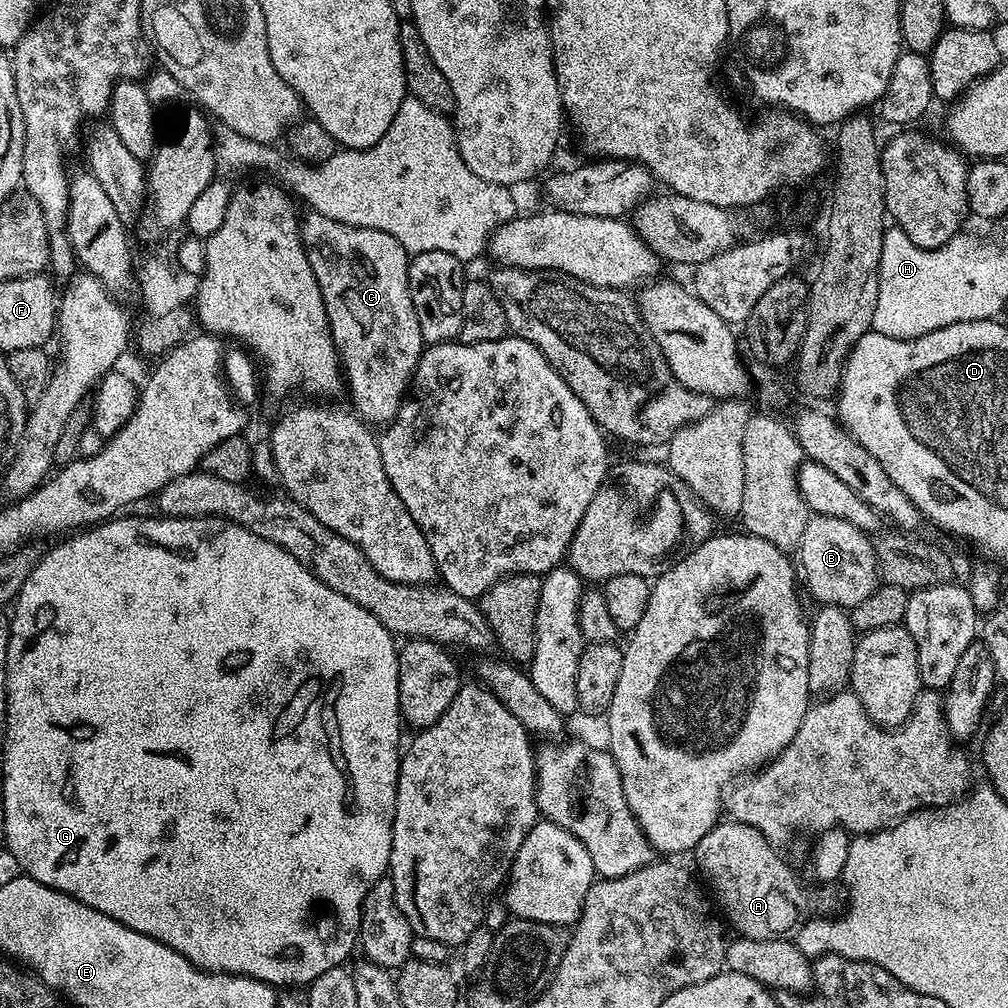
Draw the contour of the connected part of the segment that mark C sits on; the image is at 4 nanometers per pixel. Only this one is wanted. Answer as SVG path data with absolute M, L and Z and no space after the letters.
M311 210L305 213L300 221L300 241L326 306L332 340L336 344L336 351L340 353L342 372L346 377L346 392L352 395L351 407L365 424L387 426L392 423L406 399L411 378L426 347L418 326L418 314L414 314L414 302L410 298L410 255L398 239L382 230L350 226Z

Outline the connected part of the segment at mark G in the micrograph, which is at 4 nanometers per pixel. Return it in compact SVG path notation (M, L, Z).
M120 514L120 515L117 515L117 516L116 516L116 517L115 517L115 518L113 518L113 519L110 519L110 520L106 520L106 521L103 521L103 522L101 522L101 523L99 523L99 524L97 524L97 525L95 525L95 526L88 526L88 527L85 527L85 528L84 528L84 529L83 529L83 530L80 530L80 531L77 531L77 532L76 532L76 533L75 533L75 534L72 534L72 535L69 535L69 536L72 536L72 537L70 537L70 538L69 538L69 540L64 540L64 541L62 541L62 542L61 542L61 544L60 544L60 545L58 545L58 546L57 546L57 548L52 548L52 549L50 549L50 550L49 550L49 552L48 552L48 553L46 553L46 554L45 554L45 556L44 556L44 557L42 557L42 558L41 558L41 560L39 560L39 559L37 559L37 560L36 560L36 561L35 561L35 563L33 563L33 566L32 566L32 572L31 572L31 574L30 574L30 575L29 575L29 576L28 576L28 577L27 577L27 578L26 578L26 582L25 582L25 583L24 583L24 584L23 584L23 585L22 585L22 587L20 587L20 593L19 593L19 594L17 594L17 596L16 596L16 598L15 598L15 601L14 601L14 607L16 607L16 609L14 609L14 610L13 610L13 612L10 612L10 627L9 627L9 630L8 630L8 657L7 657L7 658L6 658L6 690L7 690L7 691L8 691L8 701L7 701L7 702L6 702L6 726L5 726L5 727L4 727L4 728L3 728L3 729L2 729L2 736L4 736L4 840L5 840L5 842L6 842L6 843L8 843L8 844L5 844L5 845L6 845L6 850L7 850L7 851L8 851L8 852L9 852L9 853L10 853L10 854L14 854L14 858L18 858L18 862L19 862L19 863L20 863L20 870L21 870L21 873L23 873L23 875L25 875L25 876L29 876L29 877L30 877L30 878L34 878L34 879L35 879L35 880L37 880L37 881L38 881L38 882L42 882L42 886L50 886L50 887L51 887L51 888L53 888L53 889L54 889L54 890L58 890L58 891L59 891L59 892L61 892L61 893L62 893L62 894L66 894L66 895L67 895L67 896L72 896L72 897L74 897L74 898L75 898L75 900L77 900L77 901L78 901L78 902L82 902L82 903L83 903L83 904L85 904L85 905L86 905L86 906L90 906L90 907L91 907L91 908L93 908L93 909L94 909L94 910L98 910L98 911L99 911L99 912L101 912L101 913L102 913L102 914L106 914L106 915L107 915L107 916L109 916L109 917L110 917L110 918L114 918L114 919L115 919L115 920L117 920L117 921L118 921L118 922L122 922L122 926L126 926L126 927L127 927L127 928L129 928L129 929L130 929L130 930L134 930L134 931L135 931L135 932L137 932L137 933L138 933L138 934L146 934L146 935L147 935L147 936L149 936L149 937L150 937L150 938L154 938L154 939L155 939L155 940L157 940L157 941L158 941L158 942L162 942L162 943L163 943L163 944L165 944L165 945L166 945L166 946L170 946L170 947L171 947L171 948L173 948L173 949L174 949L174 951L175 951L175 952L177 952L177 953L178 953L178 954L182 954L182 958L186 958L186 959L187 959L187 960L189 960L189 962L191 962L191 964L193 964L193 966L195 966L195 968L201 968L201 970L202 970L202 971L203 971L203 972L226 972L226 973L228 973L228 975L229 975L229 976L253 976L253 977L254 977L254 978L255 978L255 979L256 979L256 980L260 980L260 981L261 981L261 982L263 982L263 984L271 984L271 985L273 985L273 986L281 986L281 985L280 985L280 984L301 984L301 986L307 986L307 985L309 985L309 984L311 984L311 983L312 983L312 981L314 981L314 980L317 980L317 979L318 979L318 977L320 977L320 976L321 976L321 975L322 975L322 974L326 974L326 970L334 970L334 969L335 969L335 968L339 968L339 967L341 967L341 965L343 965L343 964L344 964L344 963L345 963L345 961L344 961L344 959L346 959L346 958L347 958L347 956L348 956L348 955L350 955L350 954L351 954L351 952L352 952L352 951L353 951L353 952L354 952L354 953L355 953L355 952L356 952L356 951L357 951L357 948L358 948L358 937L359 937L359 934L360 934L360 911L361 911L361 910L362 910L362 906L363 906L363 905L364 905L364 899L365 899L365 898L366 898L366 894L367 894L367 893L368 893L368 891L369 891L369 890L370 890L370 886L374 886L374 885L375 885L375 884L377 884L377 883L378 883L378 881L379 881L379 880L381 880L381 879L382 879L382 877L383 877L383 876L384 876L384 875L385 875L385 873L387 873L387 871L388 871L388 859L389 859L389 858L390 858L390 850L391 850L391 849L392 849L392 827L393 827L393 826L394 826L394 810L395 810L395 809L396 809L396 787L397 787L397 786L398 786L398 774L399 774L399 773L400 773L400 758L401 758L401 755L402 755L402 740L401 740L401 744L400 744L400 724L401 724L401 725L402 725L402 717L401 717L401 714L400 714L400 703L399 703L399 702L398 702L398 658L399 658L399 657L400 657L400 653L399 653L399 651L398 651L398 644L395 644L395 642L396 642L396 643L397 643L397 641L396 641L396 640L395 640L395 639L394 639L394 636L393 636L393 633L391 633L391 632L388 632L388 631L387 631L387 630L386 630L386 626L382 626L382 622L378 622L378 618L374 618L374 614L370 614L370 613L369 613L369 612L367 612L367 611L366 611L366 610L362 610L362 606L358 606L358 605L357 605L357 604L355 604L355 603L354 603L354 602L350 602L350 598L346 598L346 597L345 597L345 596L343 596L343 595L342 595L342 594L338 594L338 590L330 590L330 586L326 586L326 585L325 585L325 584L323 584L323 582L321 582L321 581L320 581L320 579L318 579L318 578L317 578L317 577L316 577L316 576L315 576L315 575L314 575L314 574L310 574L310 570L306 570L306 566L302 566L302 562L298 562L298 558L294 558L294 554L286 554L286 550L282 550L282 546L281 546L281 545L280 545L280 543L279 543L279 542L277 542L277 541L276 541L276 540L275 540L275 539L271 539L271 540L267 540L267 539L266 539L266 538L258 538L258 534L254 534L254 533L253 533L253 532L251 532L251 531L250 531L250 530L246 530L246 529L245 529L245 528L243 528L243 527L242 527L242 526L238 526L238 525L237 525L237 524L235 524L235 523L234 523L234 522L230 522L230 521L229 521L229 520L223 520L223 519L222 519L222 518L218 518L218 517L217 517L217 516L195 516L195 517L194 517L194 518L161 518L161 517L160 517L160 516L159 516L159 515L156 515L156 514L151 514L151 515L152 515L152 516L128 516L128 515L132 515L132 514Z

